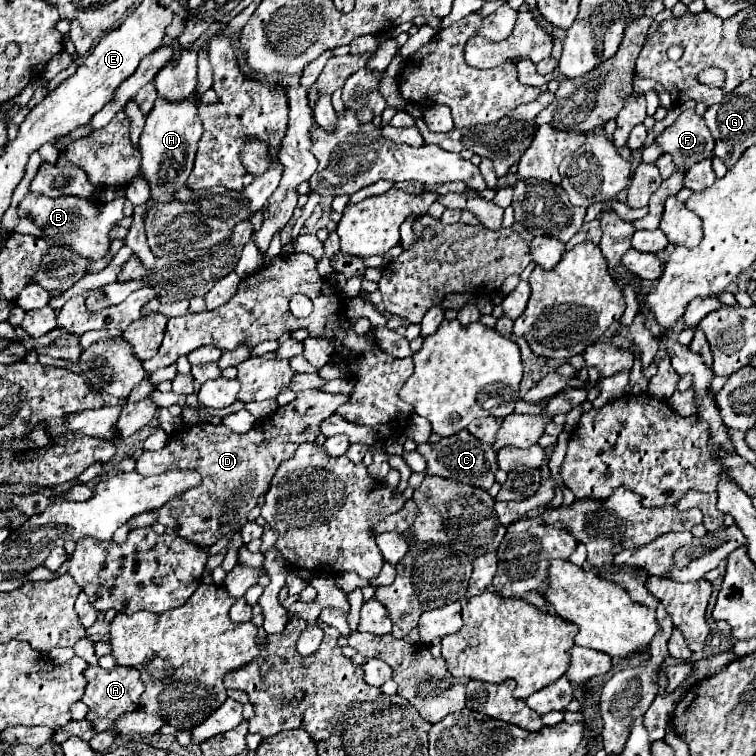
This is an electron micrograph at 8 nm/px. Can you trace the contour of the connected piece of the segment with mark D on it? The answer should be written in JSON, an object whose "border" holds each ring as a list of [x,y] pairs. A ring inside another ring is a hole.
{"border":[[[300,391],[296,399],[278,407],[272,417],[262,421],[248,433],[232,433],[224,425],[196,423],[174,431],[160,451],[144,451],[136,461],[136,471],[142,477],[160,475],[170,469],[192,469],[200,473],[202,483],[172,497],[166,505],[150,511],[156,515],[152,529],[156,533],[176,533],[198,547],[210,547],[248,521],[246,515],[258,505],[258,499],[268,493],[270,481],[278,465],[294,455],[298,445],[312,443],[320,435],[320,423],[334,415],[346,403],[348,395],[332,395],[324,391]]]}

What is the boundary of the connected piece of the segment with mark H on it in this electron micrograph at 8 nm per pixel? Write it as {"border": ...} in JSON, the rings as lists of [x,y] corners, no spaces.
{"border":[[[156,99],[154,109],[148,113],[146,117],[146,125],[144,131],[140,135],[140,153],[142,153],[142,161],[140,161],[140,177],[146,179],[146,183],[150,185],[150,199],[154,203],[170,203],[176,199],[176,191],[180,191],[188,177],[192,175],[192,167],[194,167],[194,157],[196,157],[196,143],[202,135],[202,123],[196,117],[196,99],[184,99],[182,103],[170,103],[166,99]]]}

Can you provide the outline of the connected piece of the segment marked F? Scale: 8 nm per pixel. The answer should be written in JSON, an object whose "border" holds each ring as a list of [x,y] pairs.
{"border":[[[688,109],[654,139],[654,145],[672,155],[676,169],[688,169],[712,155],[714,139],[704,119],[696,115],[694,109]]]}

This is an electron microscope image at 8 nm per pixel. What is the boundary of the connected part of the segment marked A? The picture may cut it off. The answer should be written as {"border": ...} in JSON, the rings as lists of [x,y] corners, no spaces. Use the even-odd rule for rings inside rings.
{"border":[[[90,665],[84,671],[84,677],[88,681],[86,693],[82,697],[82,701],[90,707],[86,719],[94,721],[94,719],[116,719],[126,711],[136,711],[138,709],[138,697],[144,691],[144,683],[140,681],[138,671],[134,671],[132,667],[114,667],[114,669],[102,669],[98,665]]]}

